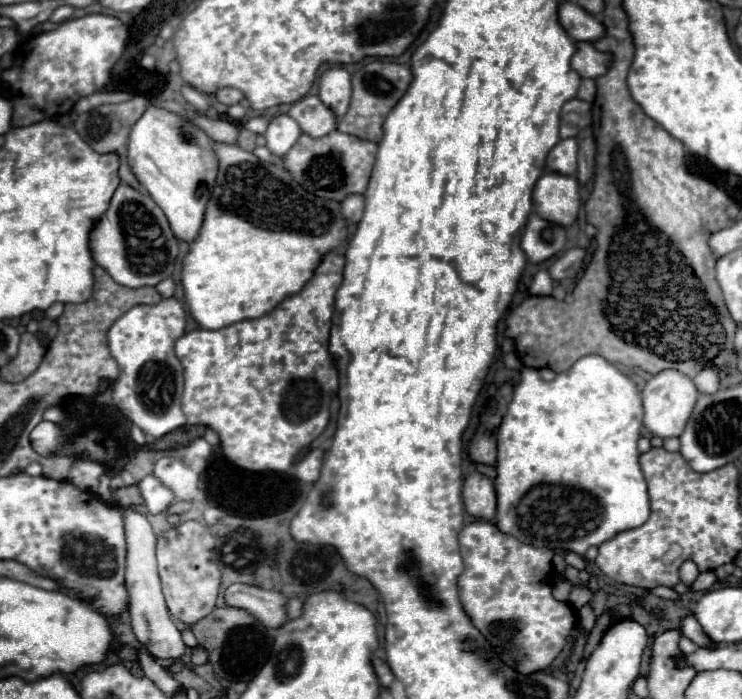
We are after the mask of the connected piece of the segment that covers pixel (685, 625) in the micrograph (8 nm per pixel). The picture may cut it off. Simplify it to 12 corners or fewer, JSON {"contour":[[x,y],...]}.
{"contour":[[692,616],[682,618],[682,632],[696,646],[714,648],[716,644],[702,632]]}

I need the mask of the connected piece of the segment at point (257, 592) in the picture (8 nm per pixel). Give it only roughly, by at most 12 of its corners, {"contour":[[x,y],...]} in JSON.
{"contour":[[232,584],[224,600],[248,610],[268,628],[288,620],[288,598],[248,584]]}

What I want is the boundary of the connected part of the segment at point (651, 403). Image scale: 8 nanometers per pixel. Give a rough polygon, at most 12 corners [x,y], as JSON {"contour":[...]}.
{"contour":[[672,368],[644,390],[644,426],[660,438],[680,436],[698,390]]}

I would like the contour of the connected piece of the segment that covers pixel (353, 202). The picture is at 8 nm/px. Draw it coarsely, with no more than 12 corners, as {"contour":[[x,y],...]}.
{"contour":[[346,196],[342,214],[358,222],[364,214],[364,196]]}

